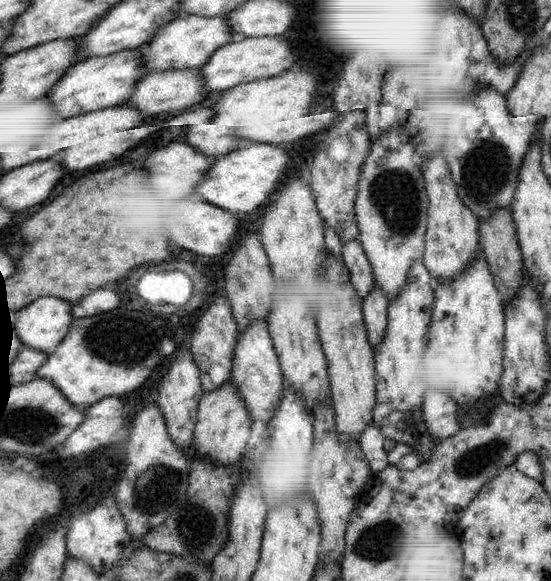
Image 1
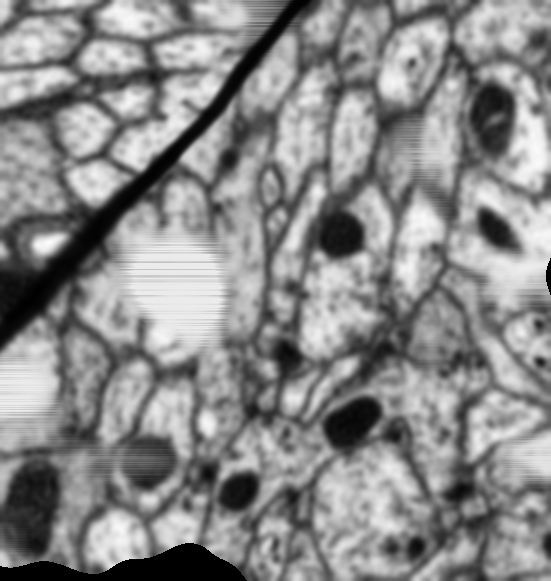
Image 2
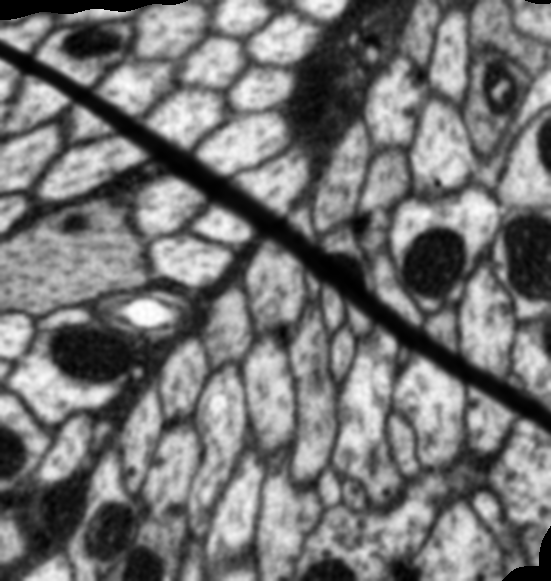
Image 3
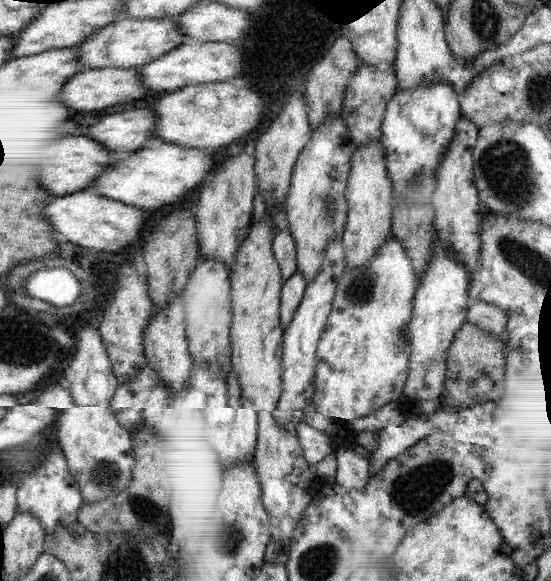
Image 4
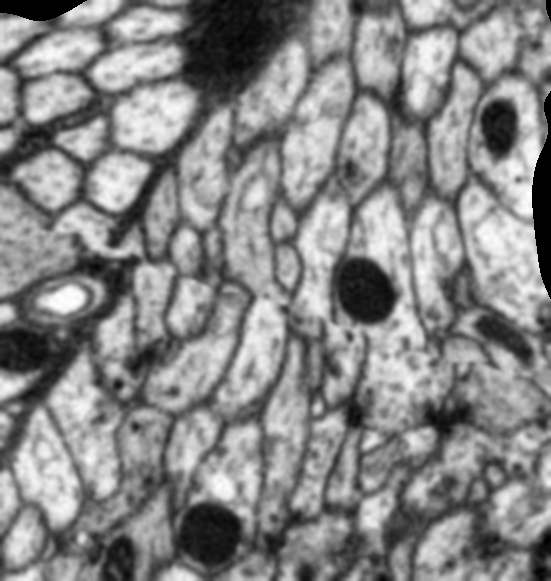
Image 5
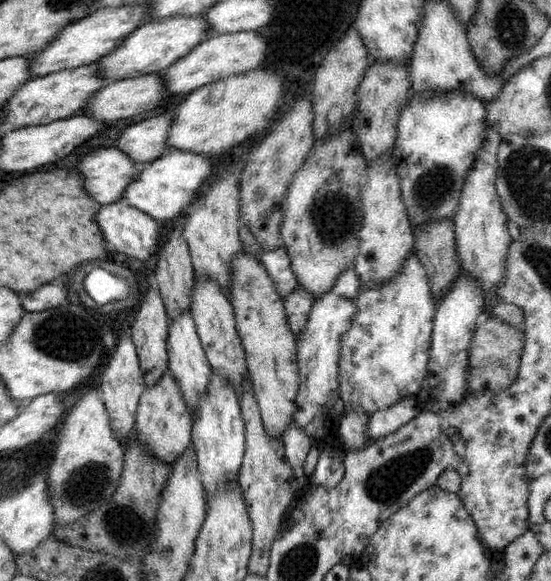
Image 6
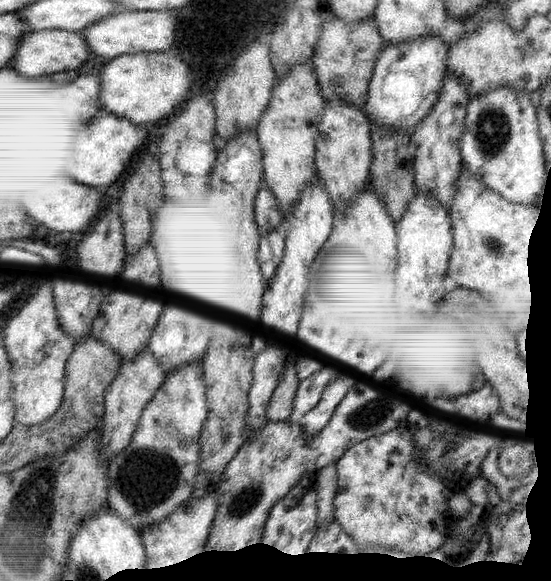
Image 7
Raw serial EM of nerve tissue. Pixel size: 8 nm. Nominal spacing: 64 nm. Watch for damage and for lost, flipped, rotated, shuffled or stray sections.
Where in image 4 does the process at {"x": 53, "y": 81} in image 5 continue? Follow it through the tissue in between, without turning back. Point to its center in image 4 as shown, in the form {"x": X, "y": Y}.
{"x": 90, "y": 90}

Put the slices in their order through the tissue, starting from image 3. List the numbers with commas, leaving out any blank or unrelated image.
3, 1, 6, 4, 2, 7, 5

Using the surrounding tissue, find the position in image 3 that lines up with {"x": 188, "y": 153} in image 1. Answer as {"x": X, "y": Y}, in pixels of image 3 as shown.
{"x": 172, "y": 184}

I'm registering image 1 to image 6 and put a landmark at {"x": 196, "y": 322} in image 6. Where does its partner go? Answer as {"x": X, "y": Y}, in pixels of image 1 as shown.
{"x": 269, "y": 319}

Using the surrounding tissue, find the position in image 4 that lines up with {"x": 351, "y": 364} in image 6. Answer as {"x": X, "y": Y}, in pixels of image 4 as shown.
{"x": 331, "y": 372}

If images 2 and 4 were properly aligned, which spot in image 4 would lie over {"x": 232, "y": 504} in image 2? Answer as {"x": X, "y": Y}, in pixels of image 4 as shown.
{"x": 310, "y": 576}

